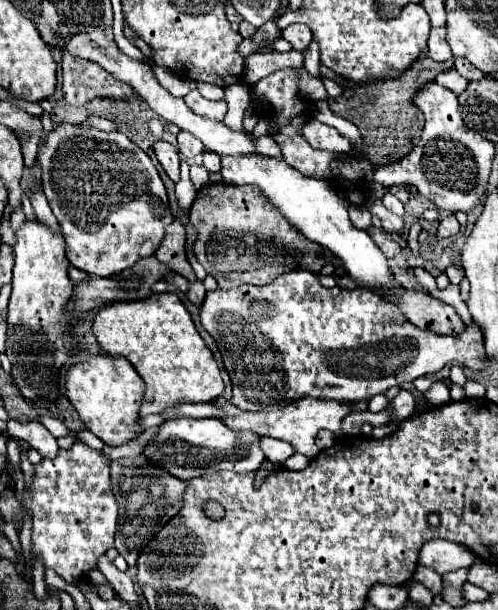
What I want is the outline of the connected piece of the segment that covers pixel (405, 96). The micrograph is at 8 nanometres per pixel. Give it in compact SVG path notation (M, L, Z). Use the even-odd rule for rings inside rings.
M430 56L416 60L396 80L384 80L378 84L364 84L364 86L348 86L344 88L338 100L330 100L330 110L350 122L354 122L368 146L368 156L374 166L386 166L402 160L412 148L418 144L422 128L424 128L424 114L416 108L414 96L424 84L434 82L440 72L446 72L454 66L454 60L436 62Z

